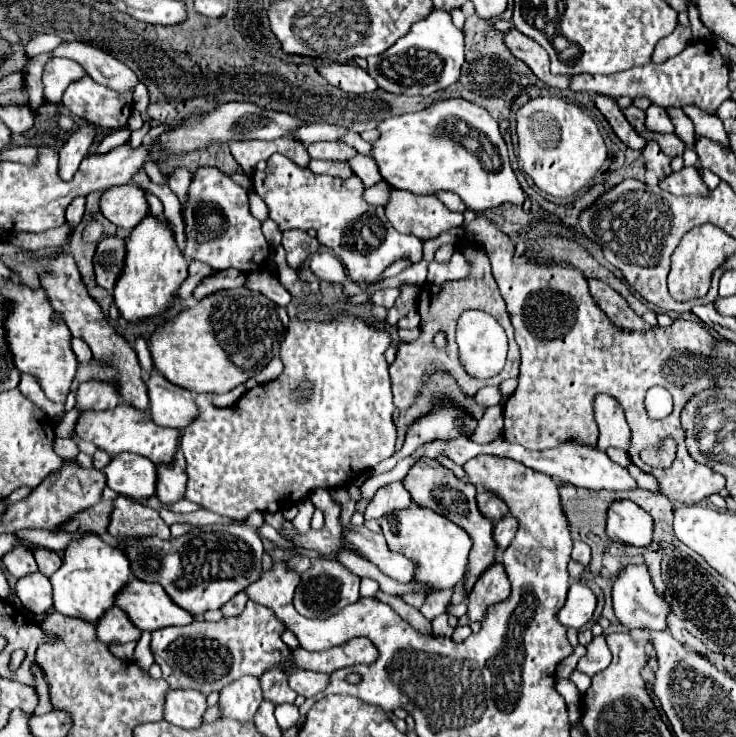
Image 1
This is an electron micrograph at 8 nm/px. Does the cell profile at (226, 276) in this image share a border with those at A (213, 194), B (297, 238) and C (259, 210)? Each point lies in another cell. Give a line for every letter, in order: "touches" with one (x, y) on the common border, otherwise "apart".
A: touches (231, 267)
B: apart
C: apart

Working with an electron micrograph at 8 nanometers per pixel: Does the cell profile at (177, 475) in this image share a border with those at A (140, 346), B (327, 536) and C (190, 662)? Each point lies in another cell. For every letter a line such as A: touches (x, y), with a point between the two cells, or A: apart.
A: apart
B: apart
C: apart

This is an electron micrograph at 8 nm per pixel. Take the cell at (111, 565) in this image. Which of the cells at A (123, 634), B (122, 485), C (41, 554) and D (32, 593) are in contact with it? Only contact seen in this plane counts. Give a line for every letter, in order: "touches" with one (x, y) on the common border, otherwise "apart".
A: touches (103, 614)
B: apart
C: touches (58, 566)
D: touches (51, 593)

